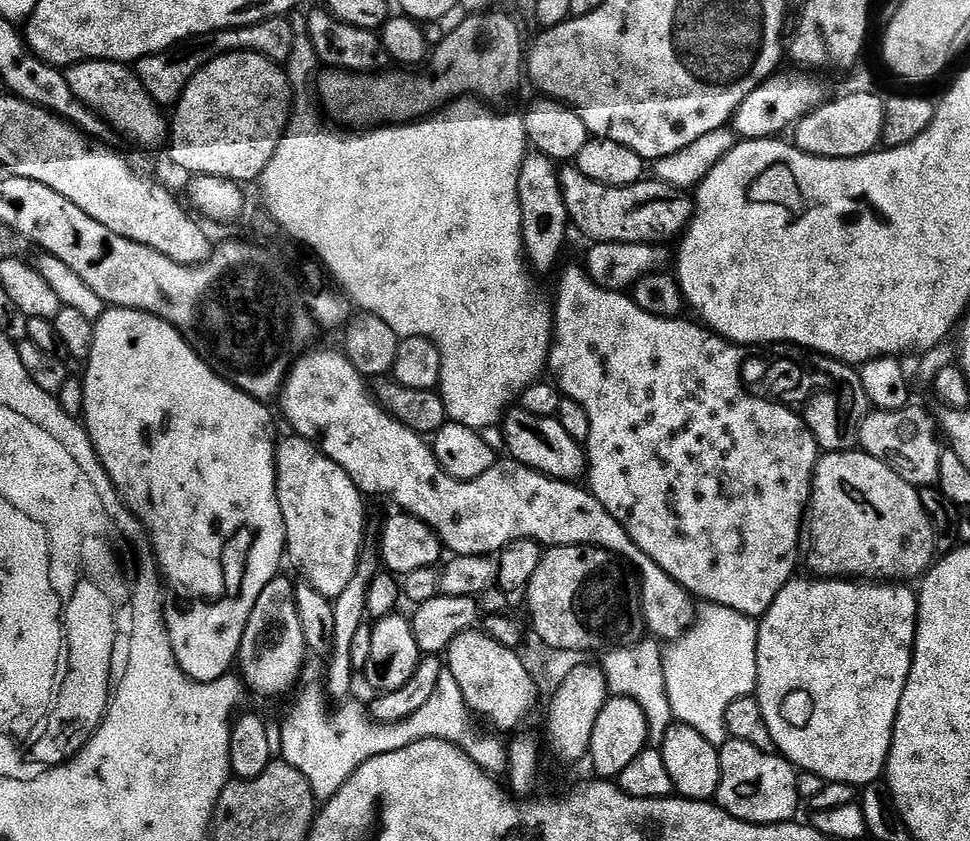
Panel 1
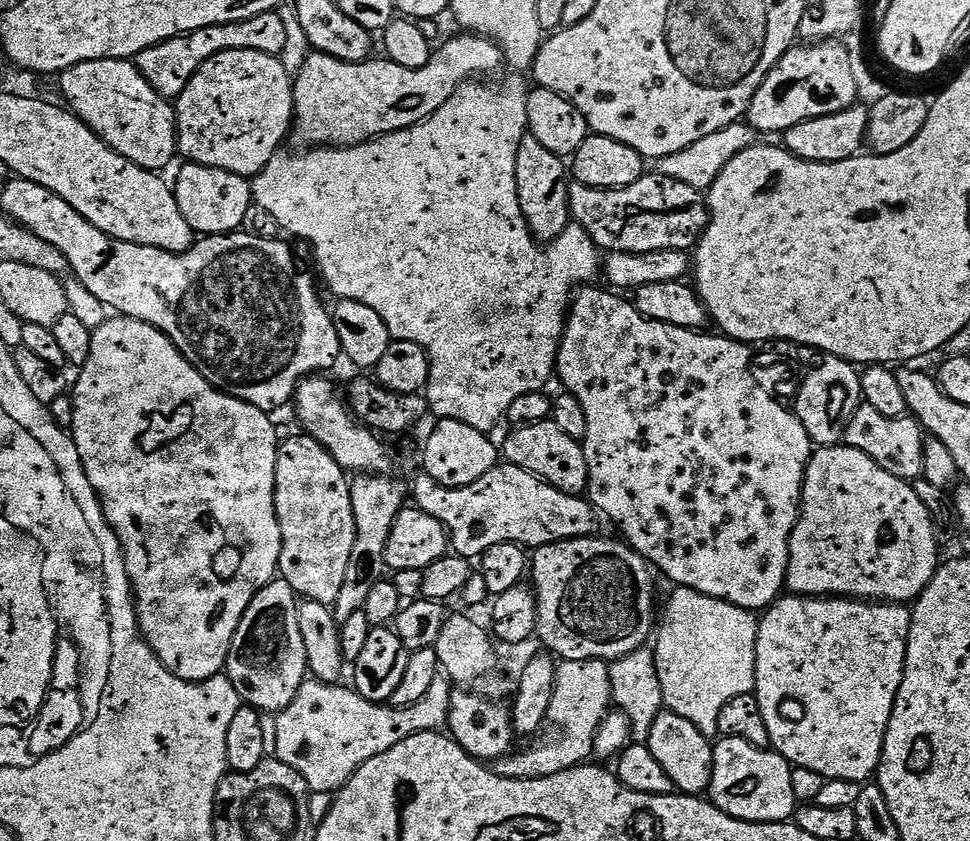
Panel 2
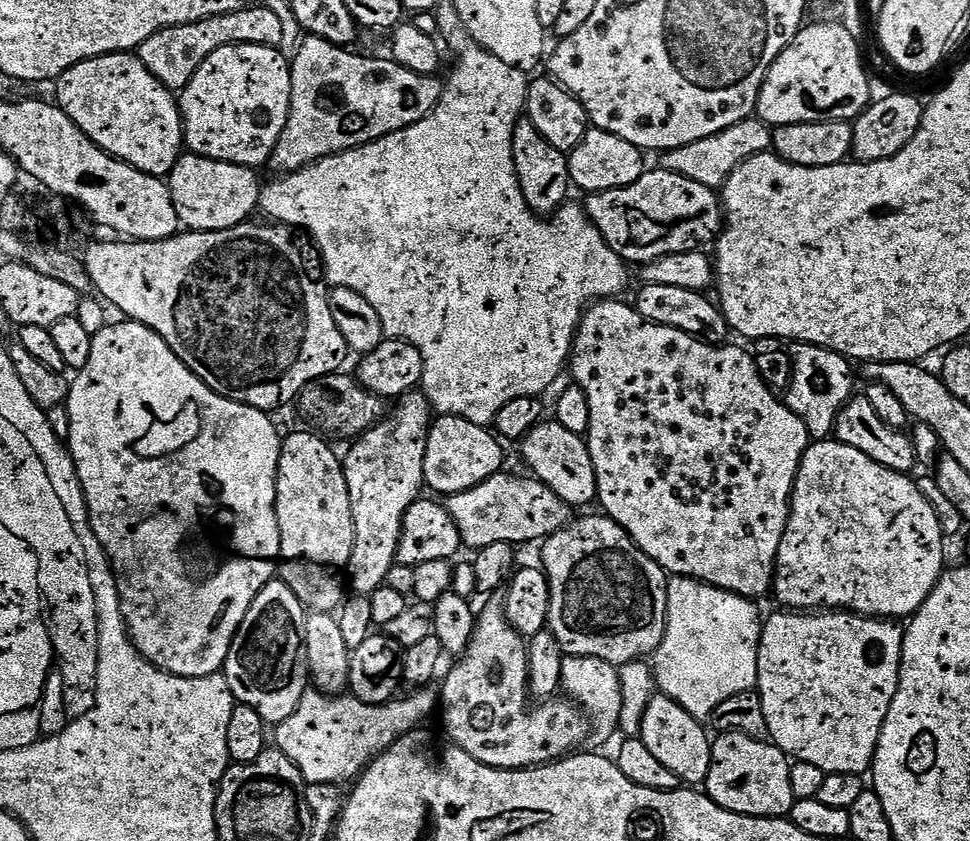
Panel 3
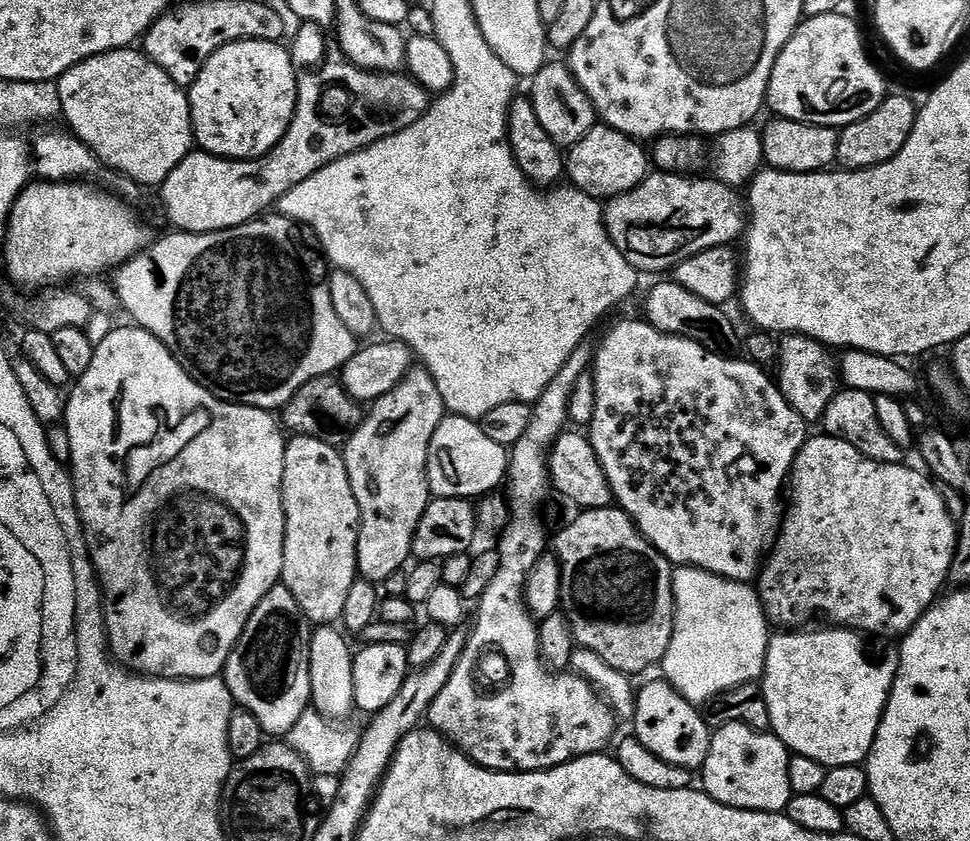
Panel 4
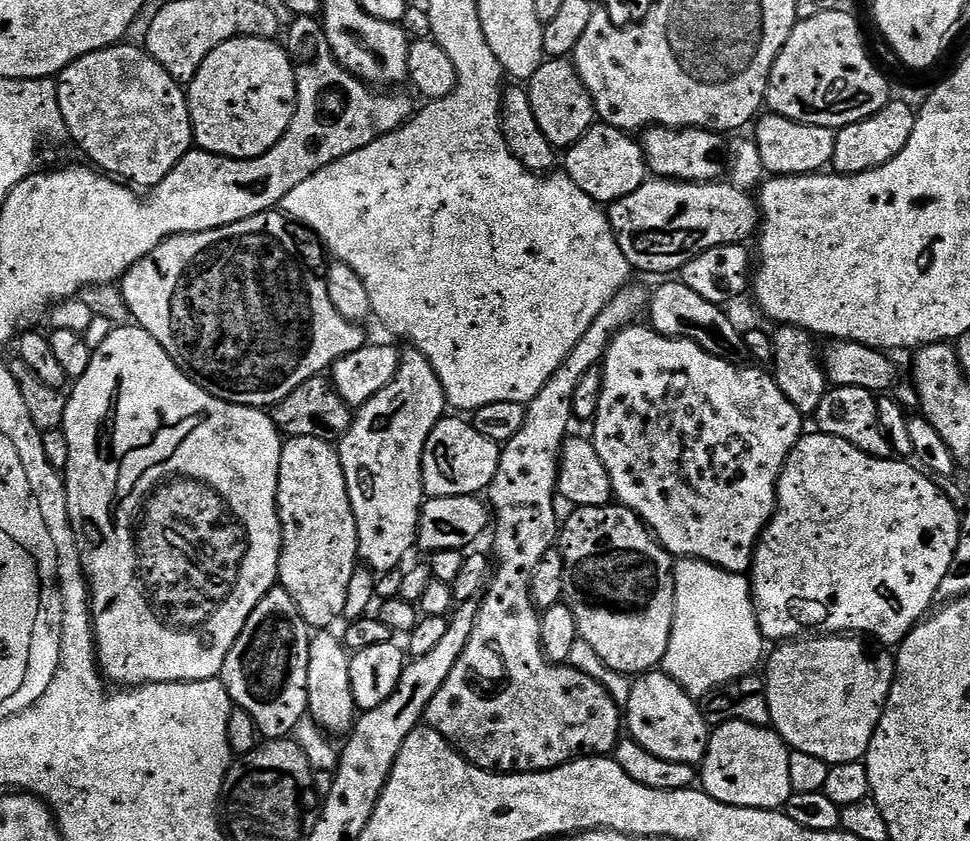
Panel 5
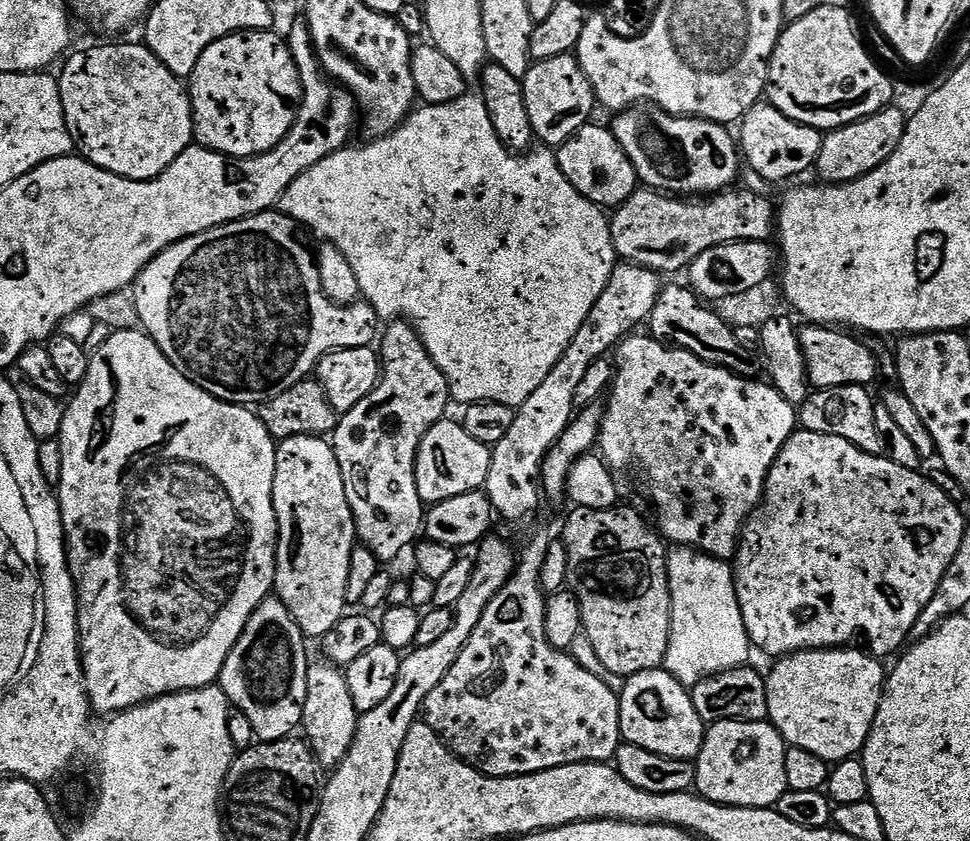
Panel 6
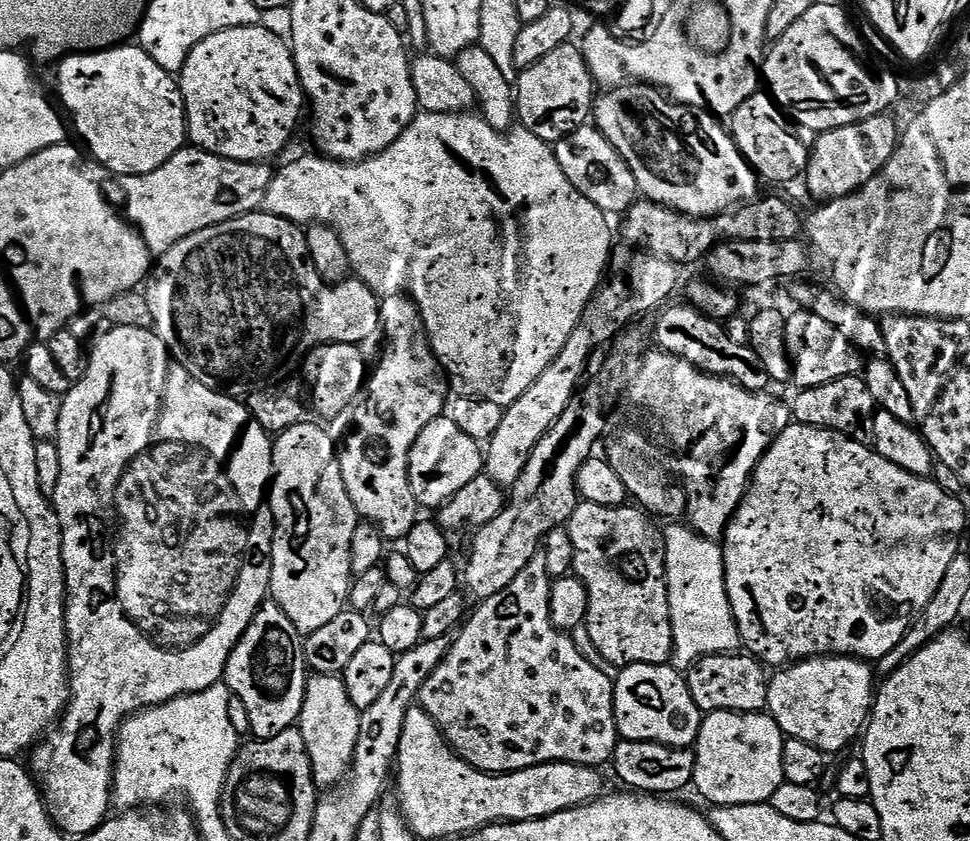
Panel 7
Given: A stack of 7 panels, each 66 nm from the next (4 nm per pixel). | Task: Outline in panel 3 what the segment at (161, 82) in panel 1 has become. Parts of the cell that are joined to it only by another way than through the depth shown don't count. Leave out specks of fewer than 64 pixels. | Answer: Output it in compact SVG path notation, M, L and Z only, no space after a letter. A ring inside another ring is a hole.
M266 6L243 8L230 14L222 14L214 18L199 20L193 24L183 24L173 28L163 28L158 34L146 38L138 49L140 61L159 80L170 89L183 90L190 78L214 54L214 50L222 50L222 46L231 44L253 44L267 48L280 48L283 45L286 25L278 19L278 14Z

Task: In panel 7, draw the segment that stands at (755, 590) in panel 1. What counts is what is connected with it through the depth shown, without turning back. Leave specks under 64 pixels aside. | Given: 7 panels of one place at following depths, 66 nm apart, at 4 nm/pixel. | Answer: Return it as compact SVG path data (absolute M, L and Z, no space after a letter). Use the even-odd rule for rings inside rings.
M659 350L649 351L645 355L640 361L638 374L628 385L626 400L634 407L649 412L660 423L669 446L676 451L676 456L680 459L680 476L684 479L682 491L686 501L687 523L707 540L719 541L727 532L728 524L740 509L742 498L748 492L748 484L761 458L782 434L782 430L789 426L789 405L768 395L767 391L746 390L741 384L735 384L723 376L699 372L690 362Z

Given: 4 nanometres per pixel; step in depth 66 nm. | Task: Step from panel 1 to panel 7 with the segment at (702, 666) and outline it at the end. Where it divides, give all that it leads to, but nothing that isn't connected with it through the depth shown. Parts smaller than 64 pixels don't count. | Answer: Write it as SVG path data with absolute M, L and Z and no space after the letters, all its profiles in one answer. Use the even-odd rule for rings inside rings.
M672 522L667 529L663 529L662 535L664 538L664 565L666 566L666 574L664 577L668 579L668 601L670 602L670 622L672 623L672 659L671 663L677 669L687 670L692 665L706 658L707 656L726 656L735 653L741 647L742 641L740 638L740 631L736 625L736 619L732 613L730 606L730 598L728 597L728 590L726 588L726 578L724 577L724 549L717 541L707 540L705 536L700 536L687 523Z

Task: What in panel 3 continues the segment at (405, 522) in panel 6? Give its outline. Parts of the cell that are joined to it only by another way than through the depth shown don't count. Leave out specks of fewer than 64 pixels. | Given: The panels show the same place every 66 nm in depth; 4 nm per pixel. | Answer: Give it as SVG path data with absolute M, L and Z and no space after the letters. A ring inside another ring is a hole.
M413 390L406 396L399 397L397 408L393 407L389 415L378 426L374 426L351 445L348 457L342 463L346 482L350 490L350 502L356 527L356 541L352 557L346 569L346 580L351 591L358 596L371 596L374 590L385 587L390 570L396 565L396 551L400 535L404 529L404 516L415 500L421 499L420 488L425 487L424 459L428 445L428 430L432 427L434 413L423 391Z

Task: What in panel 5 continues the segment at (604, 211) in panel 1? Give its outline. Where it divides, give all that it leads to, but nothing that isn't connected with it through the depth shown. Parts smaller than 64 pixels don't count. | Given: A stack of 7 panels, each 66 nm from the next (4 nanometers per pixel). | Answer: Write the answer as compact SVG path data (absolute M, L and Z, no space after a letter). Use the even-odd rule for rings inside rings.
M649 178L634 194L616 201L607 209L606 215L612 223L612 233L616 236L622 254L640 272L679 273L698 254L723 244L744 244L757 235L760 227L760 209L757 201L747 191L736 189L729 182L705 182L693 184L683 180Z

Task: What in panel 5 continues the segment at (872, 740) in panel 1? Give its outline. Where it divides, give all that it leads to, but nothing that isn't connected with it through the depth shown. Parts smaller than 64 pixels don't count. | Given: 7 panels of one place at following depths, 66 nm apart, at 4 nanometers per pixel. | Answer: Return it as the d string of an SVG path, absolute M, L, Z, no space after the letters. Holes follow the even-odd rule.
M816 634L811 638L797 638L781 643L777 647L780 649L773 656L771 653L767 657L766 687L772 715L771 727L780 733L780 739L789 749L802 754L814 754L814 758L822 758L822 762L829 766L863 761L867 757L870 738L874 738L874 730L880 715L884 713L892 680L896 676L896 662L891 651L880 650L884 652L875 656L864 649L863 642L863 639L848 634Z

